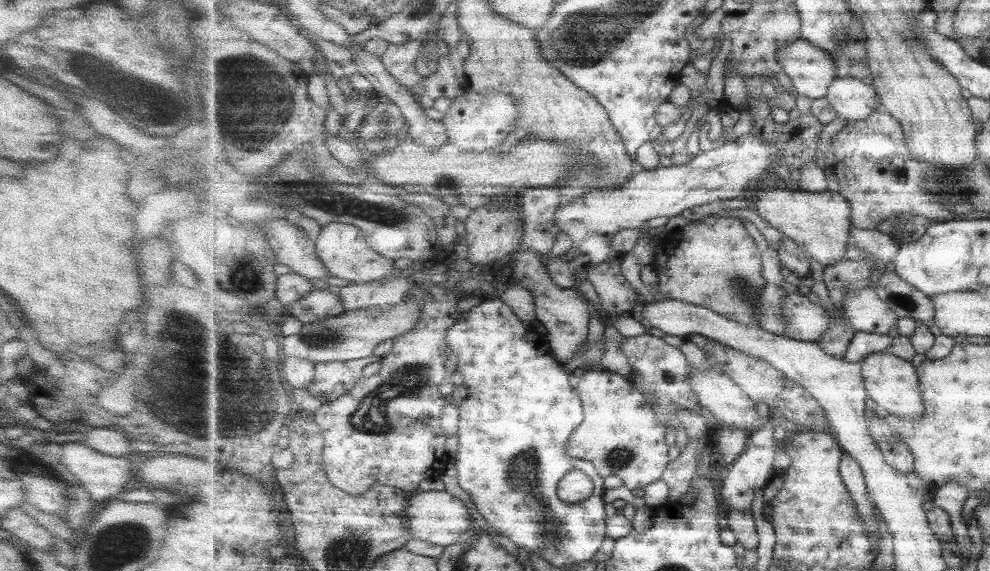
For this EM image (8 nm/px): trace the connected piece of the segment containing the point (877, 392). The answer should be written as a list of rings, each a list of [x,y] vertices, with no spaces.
[[[878,352],[863,358],[862,378],[866,384],[868,397],[884,414],[918,421],[925,410],[921,396],[920,377],[917,368],[907,360],[893,353]]]

